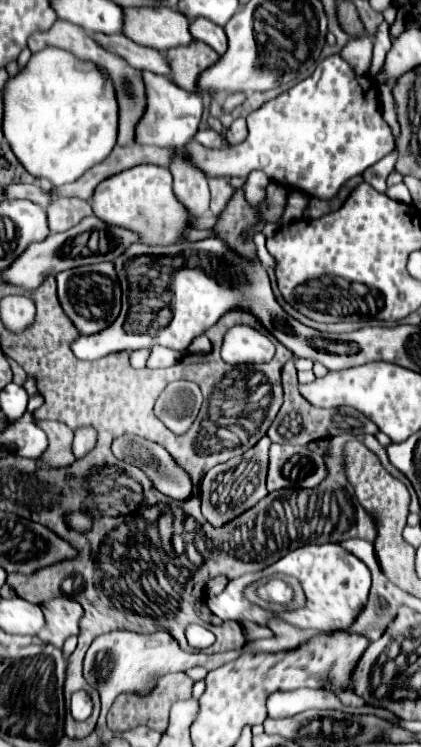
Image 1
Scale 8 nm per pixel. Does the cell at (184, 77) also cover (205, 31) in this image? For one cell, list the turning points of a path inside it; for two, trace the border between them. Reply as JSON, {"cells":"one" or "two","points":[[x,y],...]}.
{"cells":"two","points":[[196,41],[208,44],[208,46],[211,46],[220,56]]}

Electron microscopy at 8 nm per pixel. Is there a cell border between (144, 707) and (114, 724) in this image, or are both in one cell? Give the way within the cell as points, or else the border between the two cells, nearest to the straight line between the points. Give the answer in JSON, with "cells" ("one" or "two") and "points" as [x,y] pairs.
{"cells":"one","points":[[130,720]]}

